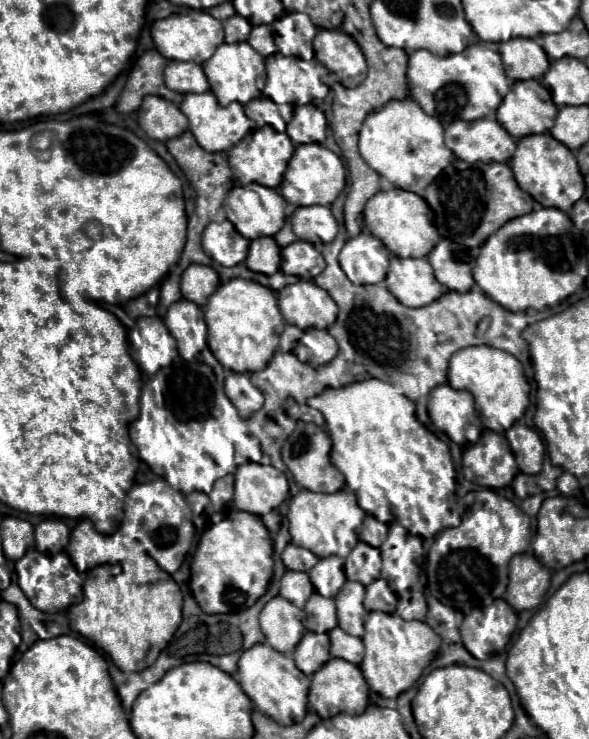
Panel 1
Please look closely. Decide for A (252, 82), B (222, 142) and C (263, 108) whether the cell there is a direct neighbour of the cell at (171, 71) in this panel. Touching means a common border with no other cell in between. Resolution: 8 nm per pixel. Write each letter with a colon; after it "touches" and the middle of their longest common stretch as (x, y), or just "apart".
A: touches (206, 76)
B: touches (197, 93)
C: apart

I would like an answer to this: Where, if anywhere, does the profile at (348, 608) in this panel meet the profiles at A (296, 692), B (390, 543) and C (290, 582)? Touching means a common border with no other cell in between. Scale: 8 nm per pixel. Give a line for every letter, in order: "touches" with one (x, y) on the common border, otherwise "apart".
A: apart
B: apart
C: apart

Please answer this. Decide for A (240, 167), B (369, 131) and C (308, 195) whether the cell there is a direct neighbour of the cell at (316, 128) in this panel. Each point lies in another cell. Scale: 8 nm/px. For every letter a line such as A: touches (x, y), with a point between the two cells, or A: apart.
A: touches (290, 138)
B: apart
C: touches (309, 142)

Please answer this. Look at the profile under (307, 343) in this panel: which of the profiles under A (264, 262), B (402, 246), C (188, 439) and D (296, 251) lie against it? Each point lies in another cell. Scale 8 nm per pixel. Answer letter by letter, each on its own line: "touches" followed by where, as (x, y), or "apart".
A: apart
B: apart
C: apart
D: apart

